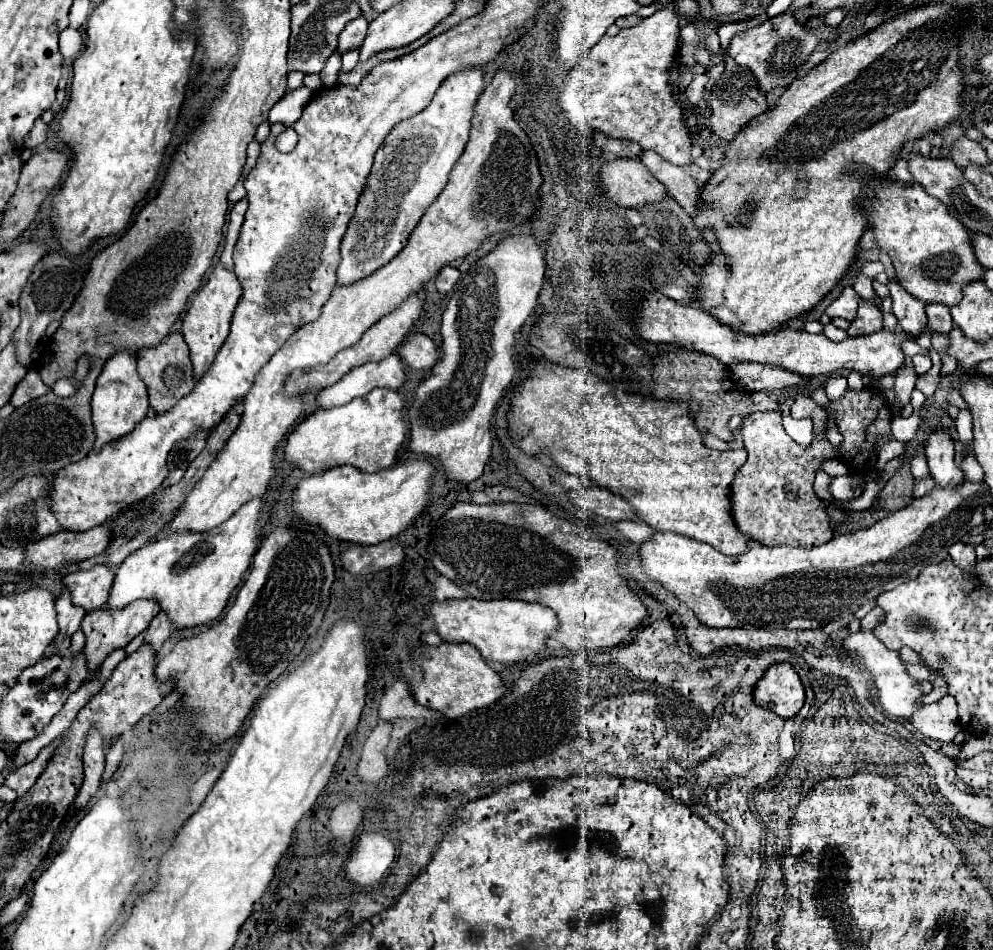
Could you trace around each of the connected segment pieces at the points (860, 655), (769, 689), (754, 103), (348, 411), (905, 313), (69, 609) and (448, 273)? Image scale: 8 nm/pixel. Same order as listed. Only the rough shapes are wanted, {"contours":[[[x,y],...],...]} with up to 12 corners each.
{"contours":[[[871,632],[843,642],[873,674],[881,708],[909,720],[923,708],[899,652]],[[773,664],[755,686],[755,702],[783,718],[805,702],[801,676]],[[731,58],[707,92],[709,130],[733,140],[767,110],[757,80]],[[375,388],[317,410],[285,458],[307,472],[397,462],[407,396]],[[899,282],[887,284],[893,314],[909,336],[919,336],[929,318],[925,302]],[[69,588],[55,600],[59,634],[45,656],[69,648],[71,634],[79,630],[85,610],[73,606]],[[445,266],[435,286],[441,294],[453,290],[459,280],[459,270]]]}

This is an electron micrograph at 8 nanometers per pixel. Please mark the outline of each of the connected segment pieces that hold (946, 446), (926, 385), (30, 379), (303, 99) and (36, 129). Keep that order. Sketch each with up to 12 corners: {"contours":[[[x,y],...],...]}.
{"contours":[[[931,434],[925,456],[937,486],[961,486],[953,440]],[[933,366],[918,377],[915,388],[931,398],[940,382],[940,368]],[[31,368],[17,384],[11,404],[15,408],[47,394],[49,386],[41,382]],[[313,90],[287,92],[269,112],[269,124],[293,126]],[[39,118],[25,136],[25,148],[33,150],[47,140],[49,126]]]}

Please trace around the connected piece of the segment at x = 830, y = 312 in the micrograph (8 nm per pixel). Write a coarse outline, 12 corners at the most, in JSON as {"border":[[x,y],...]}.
{"border":[[851,286],[827,306],[829,318],[851,322],[857,316],[861,298]]}

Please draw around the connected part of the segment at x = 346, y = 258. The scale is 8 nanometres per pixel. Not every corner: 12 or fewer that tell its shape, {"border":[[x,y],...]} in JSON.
{"border":[[483,66],[375,154],[337,286],[391,262],[463,154]]}

